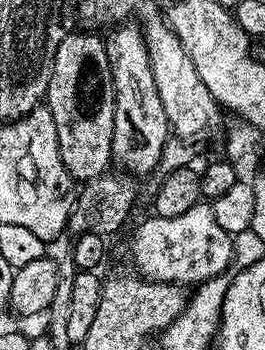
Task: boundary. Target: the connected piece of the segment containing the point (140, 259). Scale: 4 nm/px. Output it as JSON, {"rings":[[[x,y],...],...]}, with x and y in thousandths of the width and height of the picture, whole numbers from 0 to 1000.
{"rings":[[[781,583],[717,591],[702,614],[672,614],[657,626],[585,614],[562,620],[562,631],[517,649],[498,677],[498,746],[513,754],[509,777],[532,794],[649,820],[709,820],[709,811],[766,809],[864,777],[879,680],[823,649]]]}

